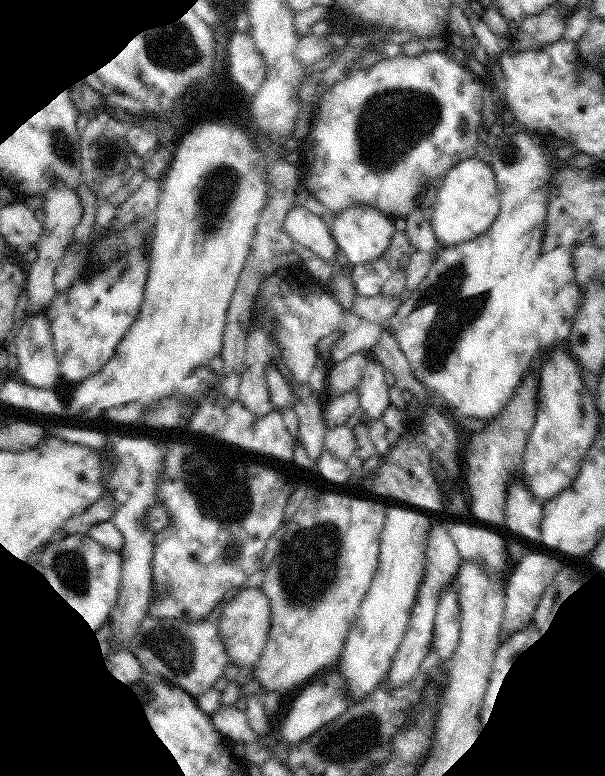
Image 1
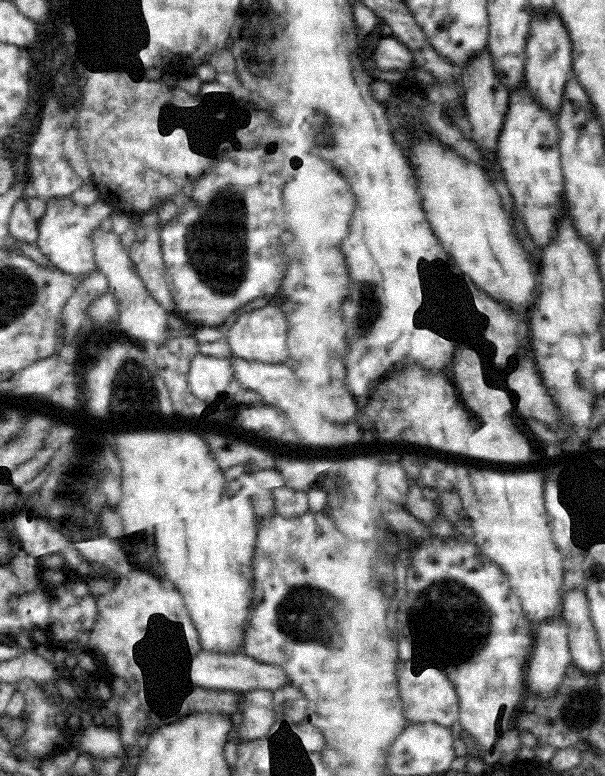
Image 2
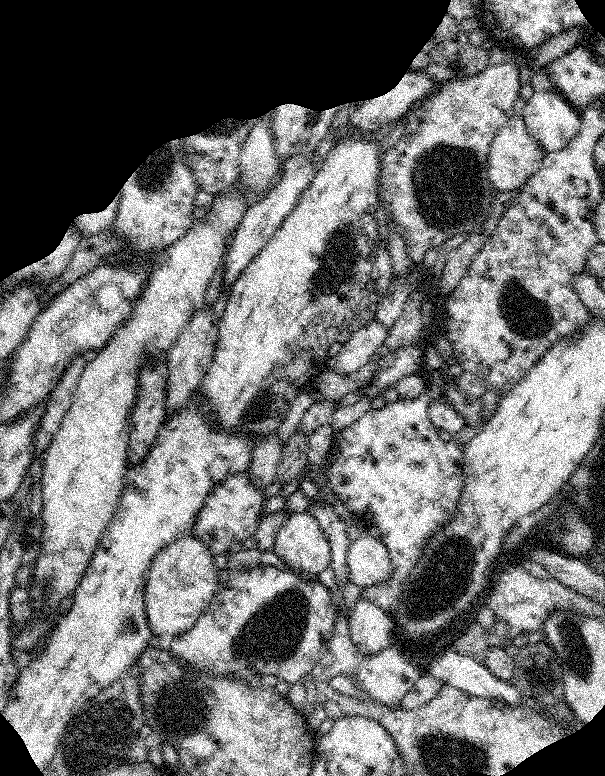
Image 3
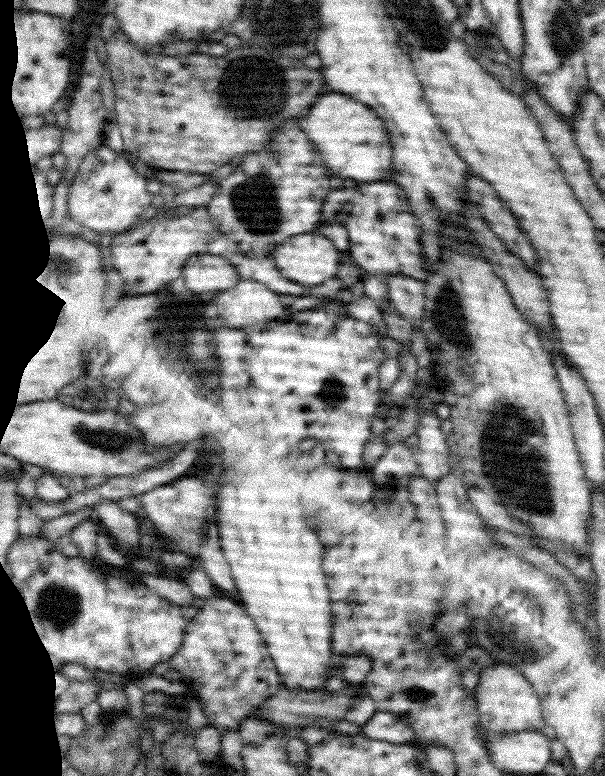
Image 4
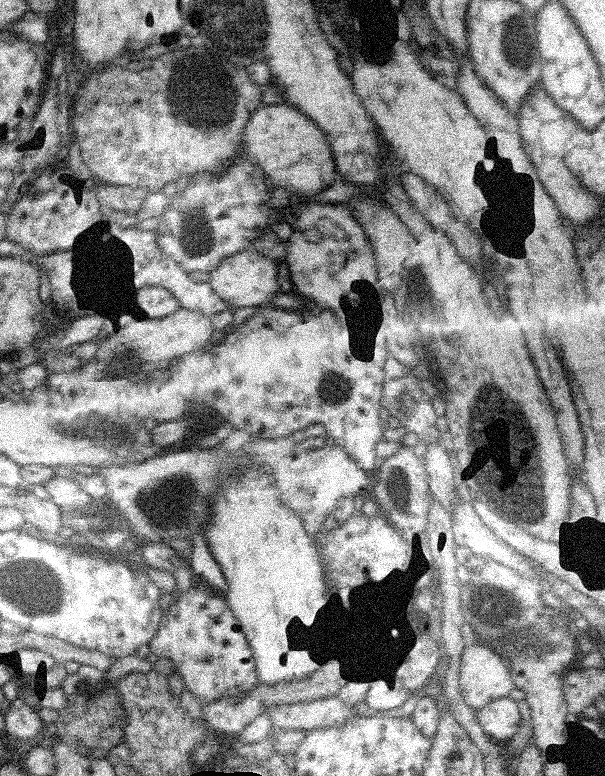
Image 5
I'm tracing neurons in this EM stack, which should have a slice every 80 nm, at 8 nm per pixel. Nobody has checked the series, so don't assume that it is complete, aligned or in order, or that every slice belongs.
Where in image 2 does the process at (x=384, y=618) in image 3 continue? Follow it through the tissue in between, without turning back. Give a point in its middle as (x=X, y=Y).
(x=150, y=326)

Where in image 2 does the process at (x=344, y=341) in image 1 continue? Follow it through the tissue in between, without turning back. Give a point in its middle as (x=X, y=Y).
(x=276, y=384)

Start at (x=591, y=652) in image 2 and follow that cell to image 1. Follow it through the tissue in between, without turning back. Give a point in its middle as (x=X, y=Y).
(x=443, y=559)

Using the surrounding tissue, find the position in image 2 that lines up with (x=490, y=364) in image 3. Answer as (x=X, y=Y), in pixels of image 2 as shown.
(x=293, y=547)

